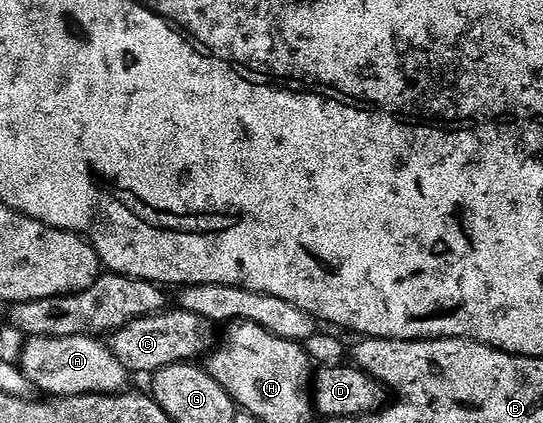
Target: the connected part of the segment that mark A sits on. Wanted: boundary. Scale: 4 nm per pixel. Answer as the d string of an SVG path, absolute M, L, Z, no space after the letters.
M96 336L31 337L23 347L20 362L23 375L31 379L38 394L78 397L92 393L123 393L130 388L131 374L115 359L108 344Z

